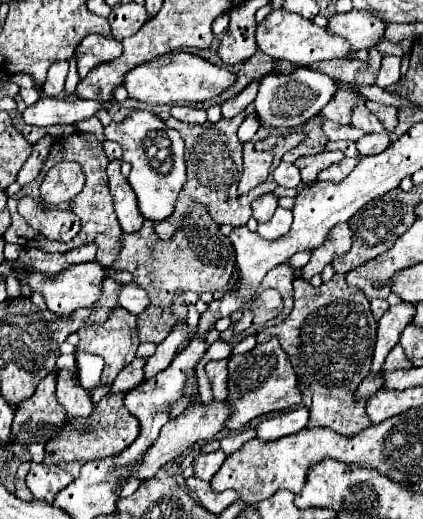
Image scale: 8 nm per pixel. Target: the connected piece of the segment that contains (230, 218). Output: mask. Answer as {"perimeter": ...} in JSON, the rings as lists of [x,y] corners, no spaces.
{"perimeter":[[[241,112],[239,116],[231,118],[231,120],[219,120],[217,124],[205,122],[201,126],[195,124],[183,124],[179,120],[173,120],[171,116],[165,120],[165,124],[173,130],[177,130],[187,146],[185,150],[185,162],[187,162],[187,184],[183,186],[179,196],[187,196],[185,200],[177,200],[175,212],[171,214],[171,218],[163,220],[163,222],[155,222],[155,232],[159,234],[159,238],[171,238],[173,232],[183,224],[189,208],[193,204],[201,204],[203,208],[207,208],[209,216],[213,218],[213,222],[221,224],[231,224],[231,226],[243,226],[247,224],[247,220],[251,218],[251,202],[265,194],[265,192],[273,192],[277,188],[277,182],[273,180],[273,174],[269,174],[269,178],[259,184],[255,190],[241,194],[237,190],[239,178],[241,178],[241,170],[243,170],[243,148],[241,142],[237,138],[237,128],[243,122],[245,112]]]}

